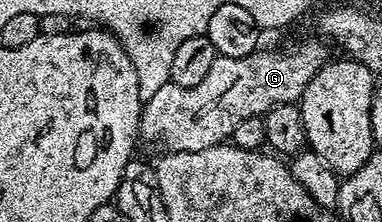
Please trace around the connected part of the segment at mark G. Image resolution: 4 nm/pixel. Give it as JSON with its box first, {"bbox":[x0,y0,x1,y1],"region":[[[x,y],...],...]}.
{"bbox":[140,40,331,153],"region":[[[316,40],[301,41],[282,53],[258,51],[239,59],[217,56],[215,63],[211,63],[211,71],[207,71],[206,77],[195,83],[195,87],[179,87],[172,83],[159,87],[159,91],[155,91],[155,95],[151,95],[151,99],[142,104],[140,140],[158,141],[159,144],[166,145],[166,150],[174,153],[207,151],[207,147],[226,144],[232,138],[235,127],[243,123],[243,119],[260,117],[271,111],[271,107],[279,107],[279,103],[300,102],[307,83],[315,79],[317,72],[331,57],[328,49],[330,46],[324,40]]]}

